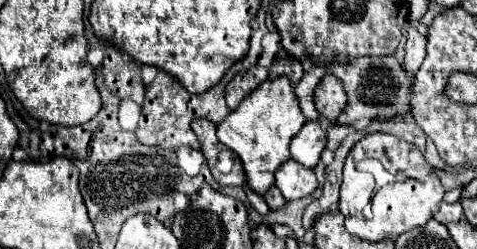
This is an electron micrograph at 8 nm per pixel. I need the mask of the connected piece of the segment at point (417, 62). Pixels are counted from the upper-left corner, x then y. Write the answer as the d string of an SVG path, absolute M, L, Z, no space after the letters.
M411 25L409 27L409 37L407 37L407 45L405 45L405 61L403 61L403 69L409 75L415 75L415 71L421 67L423 63L423 55L425 55L425 37L419 35L419 31Z

